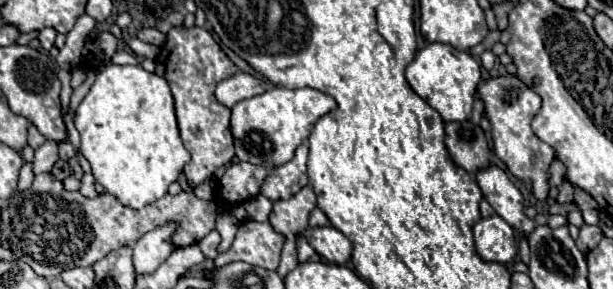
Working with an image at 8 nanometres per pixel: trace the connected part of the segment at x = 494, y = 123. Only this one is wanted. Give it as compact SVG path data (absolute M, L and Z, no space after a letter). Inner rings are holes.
M499 76L479 84L479 94L485 104L487 118L491 122L491 138L493 138L493 152L505 162L511 174L519 180L531 184L533 194L537 200L547 200L549 196L549 166L555 160L555 150L541 142L533 130L531 120L541 110L541 98L529 90L517 76Z

